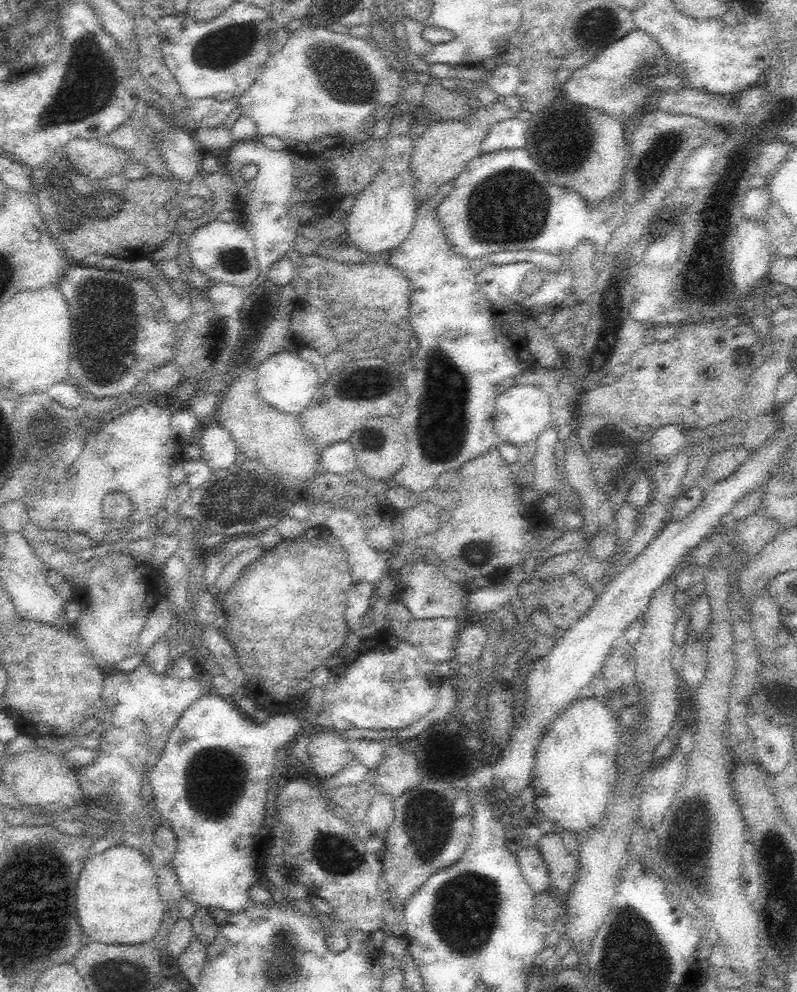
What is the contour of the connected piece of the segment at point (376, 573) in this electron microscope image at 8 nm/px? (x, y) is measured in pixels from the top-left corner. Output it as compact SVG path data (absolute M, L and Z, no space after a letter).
M332 507L323 526L330 529L346 551L354 583L378 584L383 576L390 573L388 555L381 554L368 545L368 532L356 513Z

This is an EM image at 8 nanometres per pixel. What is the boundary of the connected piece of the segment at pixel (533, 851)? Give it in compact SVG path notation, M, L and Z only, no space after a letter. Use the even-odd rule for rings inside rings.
M537 846L520 850L515 857L529 888L536 894L550 886L549 870Z

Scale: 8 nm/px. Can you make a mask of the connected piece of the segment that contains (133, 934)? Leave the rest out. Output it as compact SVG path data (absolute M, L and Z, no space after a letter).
M117 844L102 854L94 854L92 858L88 858L78 878L78 886L82 888L78 888L76 894L82 938L90 936L94 942L130 945L152 940L168 909L155 882L155 868L152 868L149 859L130 846Z

